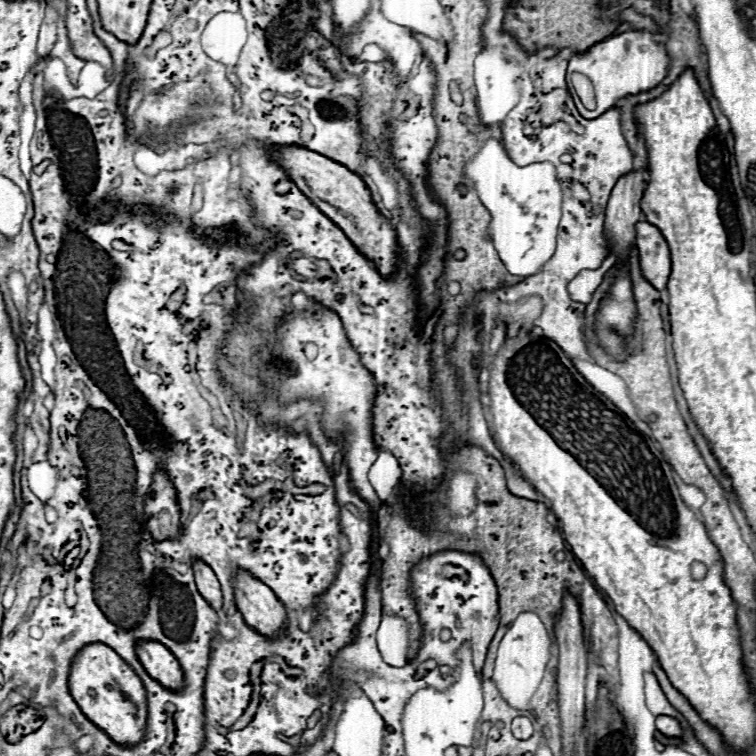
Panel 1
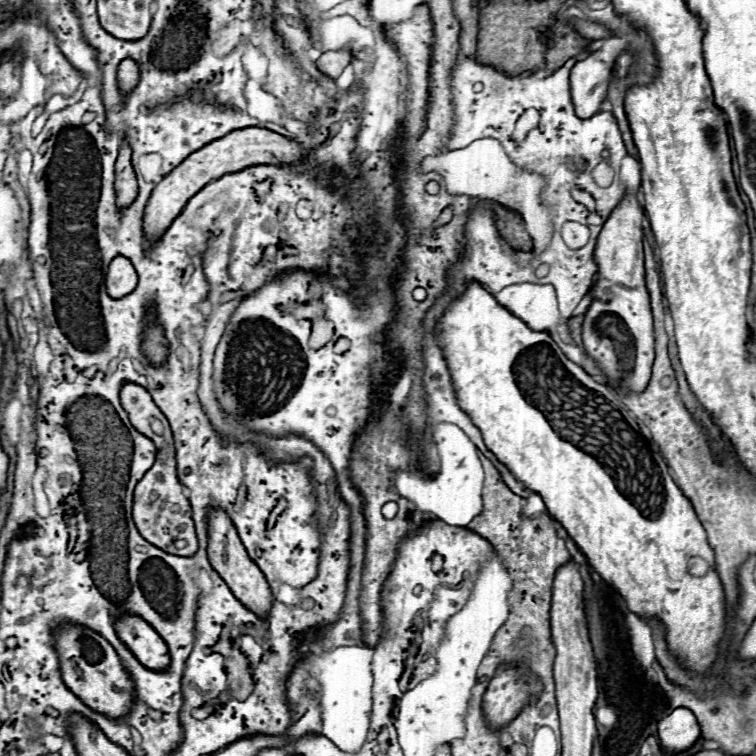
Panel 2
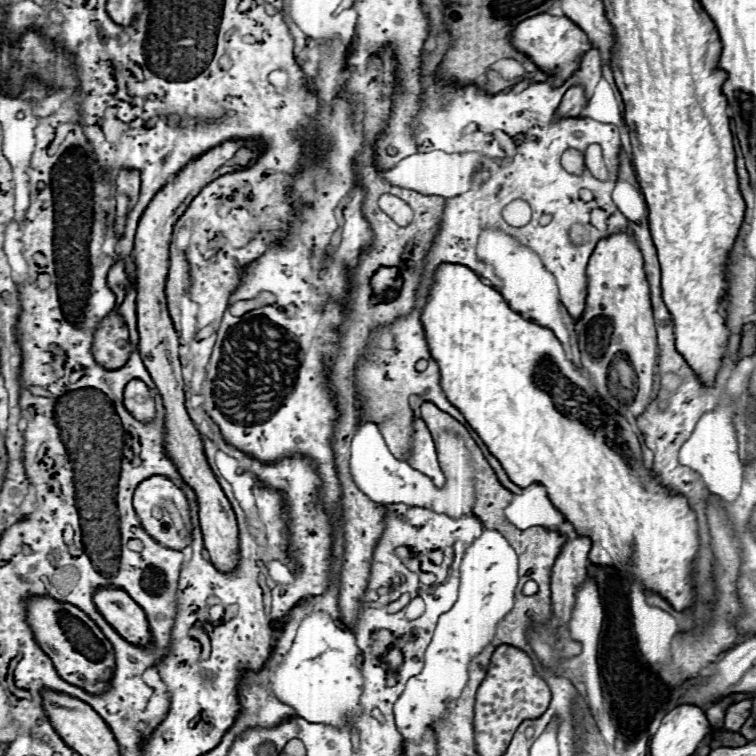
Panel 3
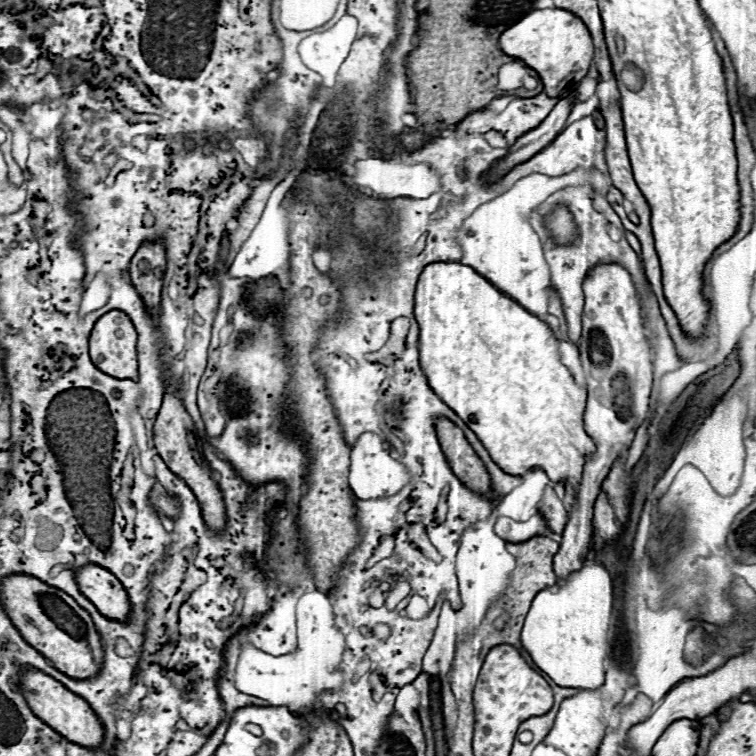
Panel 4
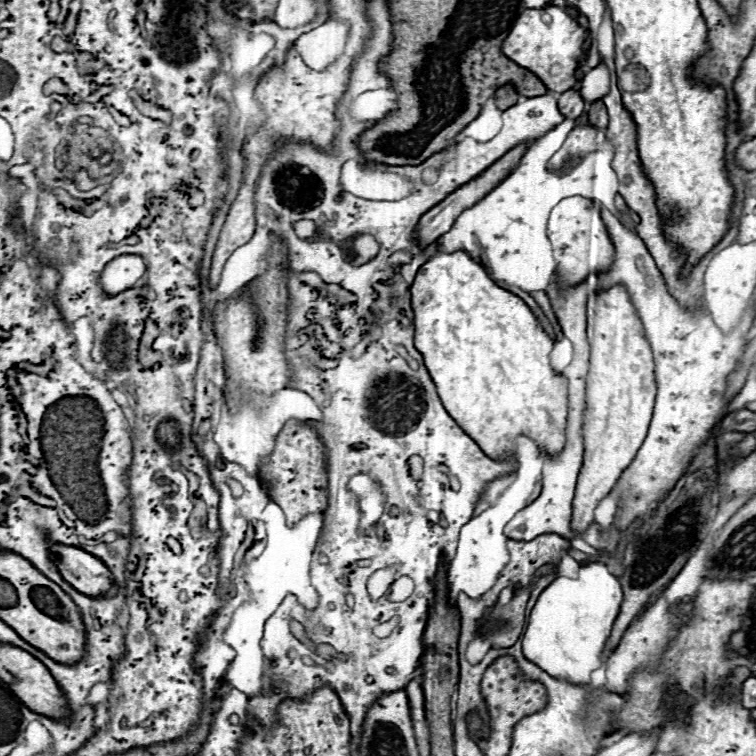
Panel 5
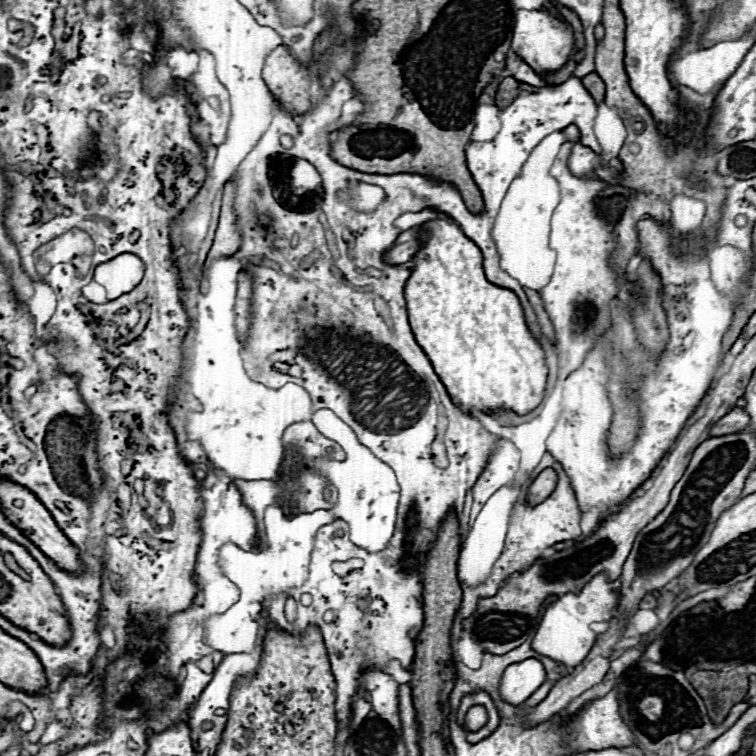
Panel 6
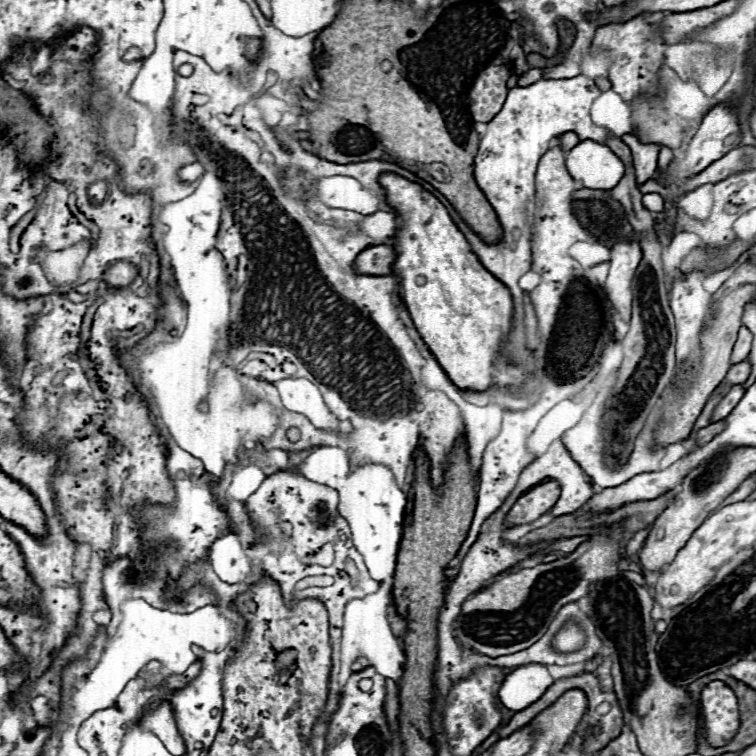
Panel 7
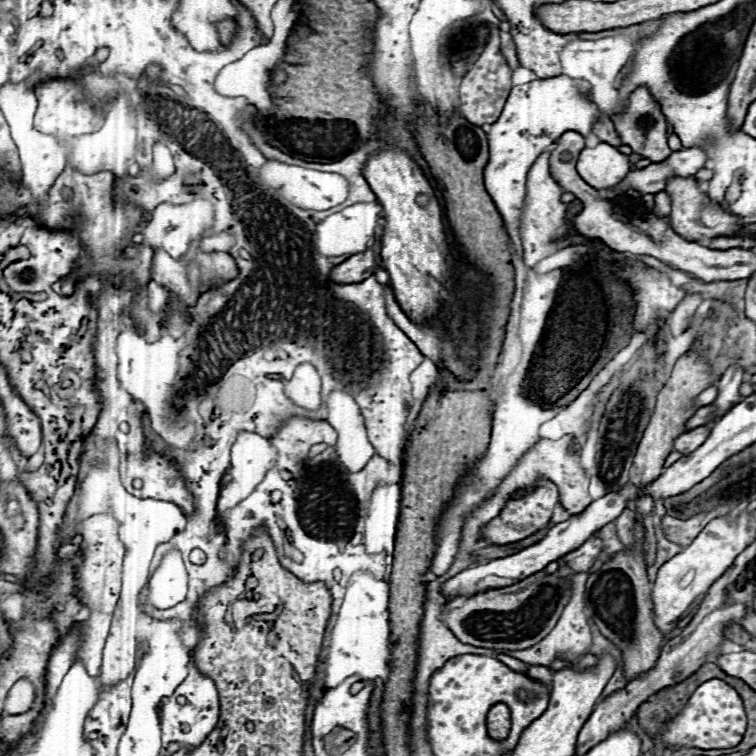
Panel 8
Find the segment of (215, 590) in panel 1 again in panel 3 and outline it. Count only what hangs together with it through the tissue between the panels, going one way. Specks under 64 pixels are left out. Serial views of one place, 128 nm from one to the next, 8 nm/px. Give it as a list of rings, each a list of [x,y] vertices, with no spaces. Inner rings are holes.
[[[152,476],[152,478],[144,480],[144,482],[136,488],[136,492],[134,492],[134,508],[136,508],[136,514],[138,514],[138,518],[140,518],[142,526],[144,526],[144,530],[146,530],[150,536],[154,536],[158,542],[162,542],[162,544],[166,544],[166,546],[170,546],[170,548],[174,548],[174,550],[182,550],[184,546],[188,546],[188,544],[192,542],[190,534],[182,536],[182,528],[180,528],[180,524],[178,524],[178,522],[182,522],[184,528],[190,532],[190,524],[188,524],[188,512],[190,512],[190,510],[188,510],[188,502],[186,502],[186,498],[184,498],[184,492],[182,492],[170,478],[166,478],[166,476]],[[166,500],[172,500],[172,502],[176,504],[180,520],[176,520],[176,518],[166,510]]]

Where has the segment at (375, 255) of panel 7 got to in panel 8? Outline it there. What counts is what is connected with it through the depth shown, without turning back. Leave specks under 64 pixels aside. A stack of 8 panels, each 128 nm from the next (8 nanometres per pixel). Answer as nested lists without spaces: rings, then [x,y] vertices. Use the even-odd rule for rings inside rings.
[[[362,252],[356,256],[350,256],[348,260],[344,260],[342,264],[334,266],[334,270],[330,272],[330,282],[338,282],[338,284],[354,284],[354,282],[362,282],[368,276],[372,276],[376,272],[378,264],[372,252]]]

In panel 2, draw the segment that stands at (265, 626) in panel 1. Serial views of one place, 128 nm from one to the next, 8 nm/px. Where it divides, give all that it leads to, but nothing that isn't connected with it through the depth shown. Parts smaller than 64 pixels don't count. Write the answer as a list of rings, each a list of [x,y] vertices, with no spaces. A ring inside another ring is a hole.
[[[210,508],[208,510],[208,558],[210,558],[212,568],[232,588],[232,592],[236,594],[236,598],[246,608],[250,608],[252,612],[256,612],[256,614],[260,614],[264,618],[268,614],[270,602],[272,602],[268,582],[266,582],[264,574],[258,570],[258,566],[248,558],[246,548],[242,546],[240,536],[238,536],[238,532],[236,532],[230,516],[222,508]]]

